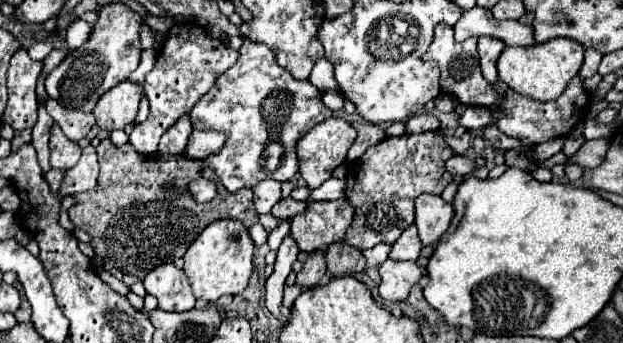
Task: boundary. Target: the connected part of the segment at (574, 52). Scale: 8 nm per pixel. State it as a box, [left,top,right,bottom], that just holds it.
[498,40,584,102]

